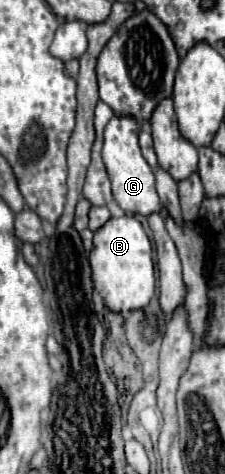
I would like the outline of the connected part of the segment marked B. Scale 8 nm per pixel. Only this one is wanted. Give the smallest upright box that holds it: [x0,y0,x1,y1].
[89,216,155,314]

